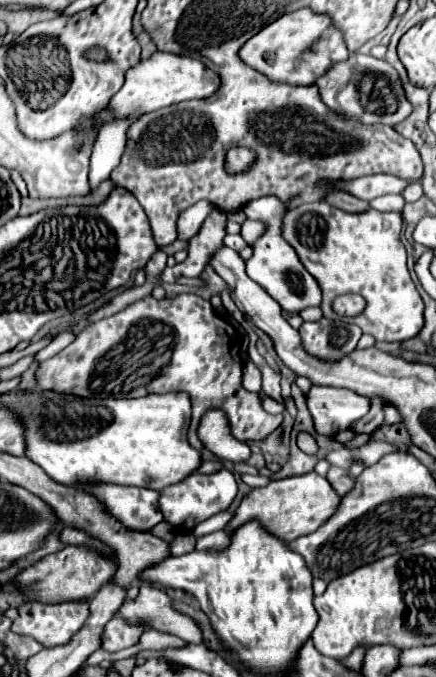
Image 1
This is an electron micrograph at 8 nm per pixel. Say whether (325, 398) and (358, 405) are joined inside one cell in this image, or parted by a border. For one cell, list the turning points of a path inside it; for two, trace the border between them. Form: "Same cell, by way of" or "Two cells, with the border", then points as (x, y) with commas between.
Same cell, by way of (343, 409)

